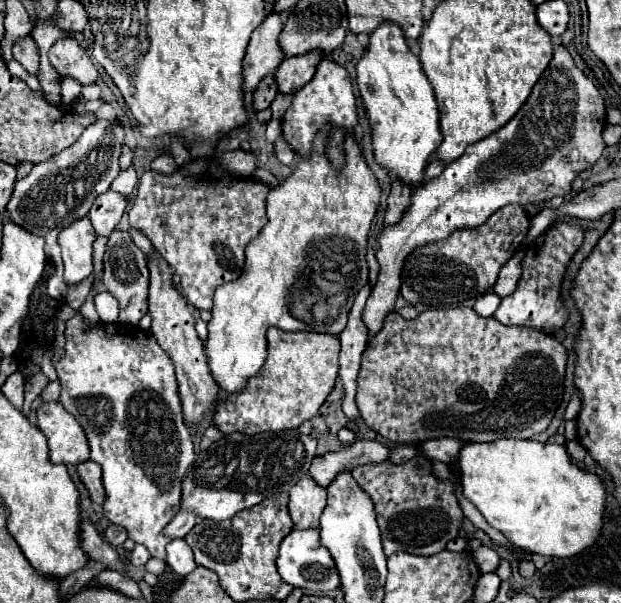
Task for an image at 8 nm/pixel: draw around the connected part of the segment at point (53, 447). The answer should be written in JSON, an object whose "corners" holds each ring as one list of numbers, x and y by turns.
{"corners":[[59,401,41,403,37,407,37,425,47,437,49,459,53,463,77,465,89,459,89,445,83,427]]}

